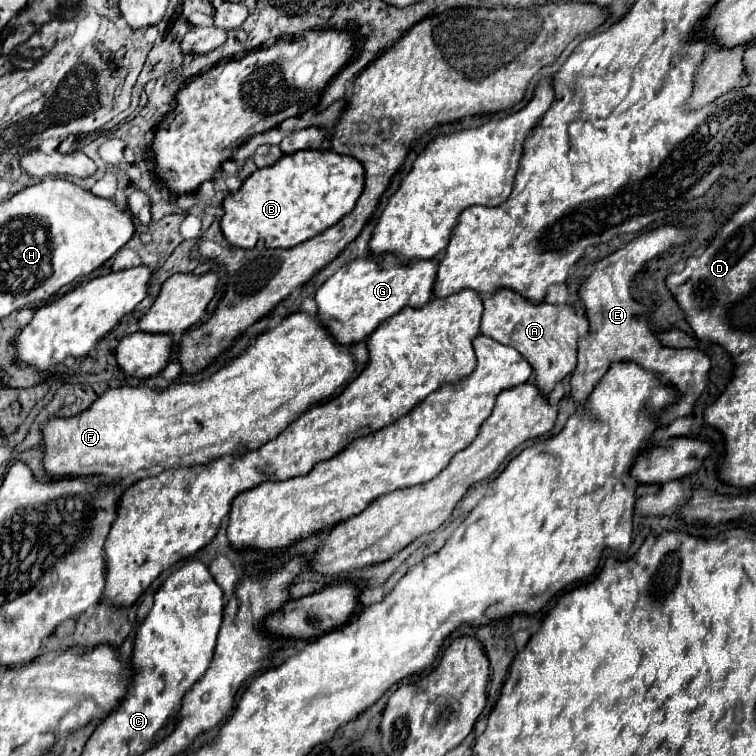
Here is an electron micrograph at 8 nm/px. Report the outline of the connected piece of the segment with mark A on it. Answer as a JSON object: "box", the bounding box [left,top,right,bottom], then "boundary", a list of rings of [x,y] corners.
{"box":[480,288,590,396],"boundary":[[[510,288],[496,290],[492,296],[484,298],[484,314],[480,320],[480,332],[488,338],[494,338],[500,344],[516,348],[534,368],[534,384],[548,396],[554,386],[576,368],[578,338],[590,332],[588,318],[578,316],[568,304],[530,304],[518,292]]]}

